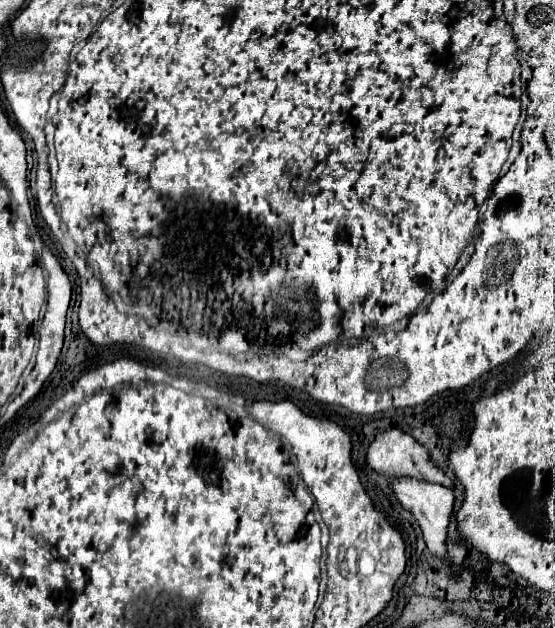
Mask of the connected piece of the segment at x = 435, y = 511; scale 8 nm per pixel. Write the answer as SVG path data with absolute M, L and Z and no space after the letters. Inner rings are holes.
M397 478L397 480L393 480L391 488L395 490L395 496L403 504L403 508L411 510L411 514L419 522L423 536L425 536L427 550L435 558L445 558L447 556L447 526L449 526L449 520L453 514L453 504L455 504L453 490L439 486L439 484L425 482L425 480L415 480L415 478Z

